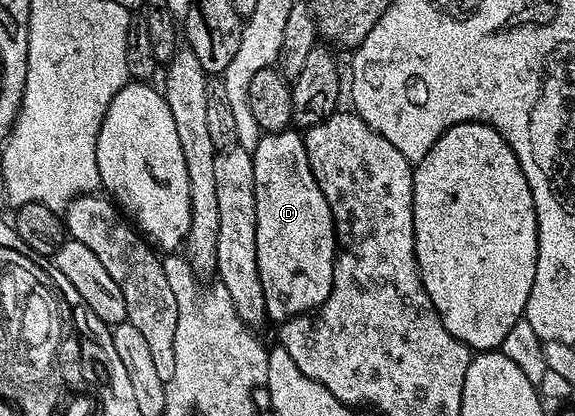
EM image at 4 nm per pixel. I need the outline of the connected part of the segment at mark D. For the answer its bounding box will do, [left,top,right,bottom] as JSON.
[251,129,337,324]

